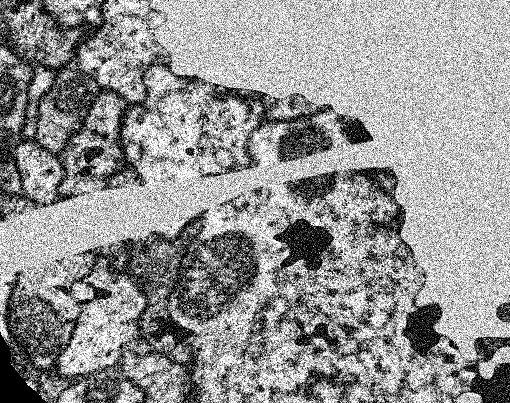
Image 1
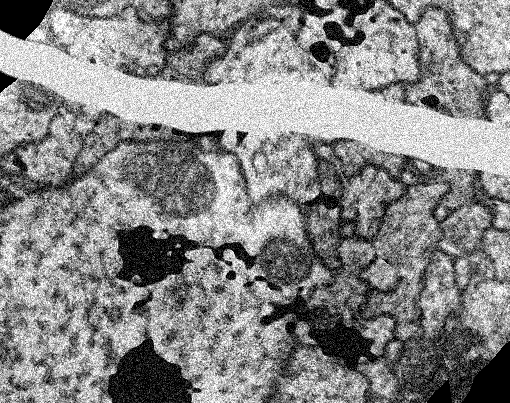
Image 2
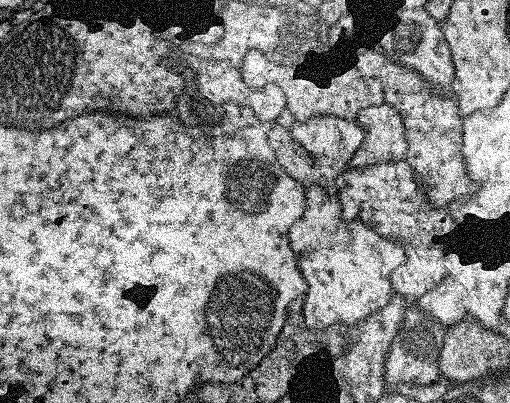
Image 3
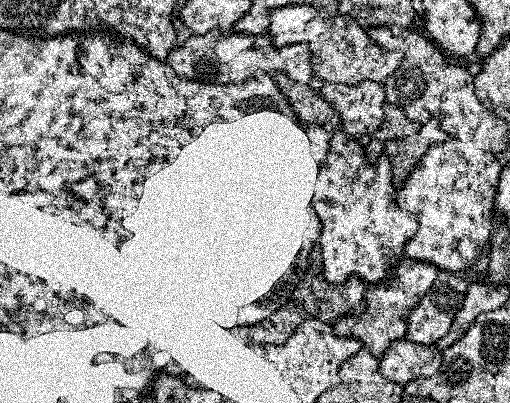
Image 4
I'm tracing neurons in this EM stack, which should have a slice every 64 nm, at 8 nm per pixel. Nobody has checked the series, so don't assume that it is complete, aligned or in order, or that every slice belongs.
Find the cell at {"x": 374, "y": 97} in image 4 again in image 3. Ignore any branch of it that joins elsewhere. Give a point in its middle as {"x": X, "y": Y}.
{"x": 332, "y": 142}

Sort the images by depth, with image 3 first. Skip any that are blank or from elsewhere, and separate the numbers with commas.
3, 1, 2, 4

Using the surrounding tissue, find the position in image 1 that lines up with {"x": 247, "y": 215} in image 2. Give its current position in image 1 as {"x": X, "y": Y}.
{"x": 264, "y": 192}

